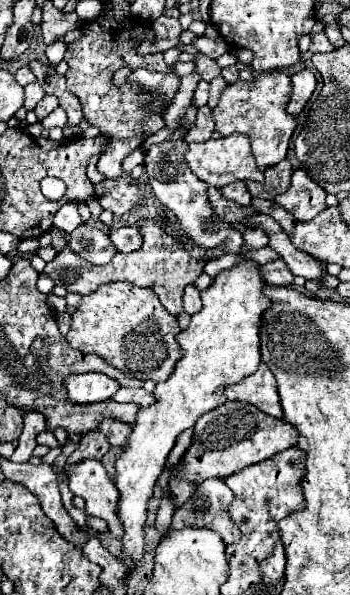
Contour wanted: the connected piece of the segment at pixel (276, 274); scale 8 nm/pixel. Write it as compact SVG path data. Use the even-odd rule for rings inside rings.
M281 258L271 260L267 264L259 264L259 272L267 284L277 284L277 286L291 286L295 278Z

